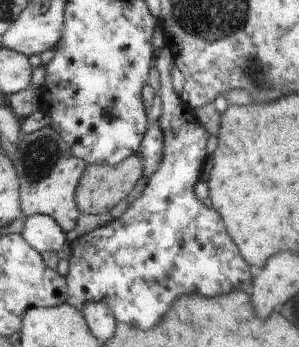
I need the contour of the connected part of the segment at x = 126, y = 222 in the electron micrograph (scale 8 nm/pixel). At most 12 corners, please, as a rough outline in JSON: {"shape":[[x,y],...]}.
{"shape":[[159,50],[164,147],[120,218],[68,247],[67,303],[147,330],[253,270],[193,194],[210,134]]}

